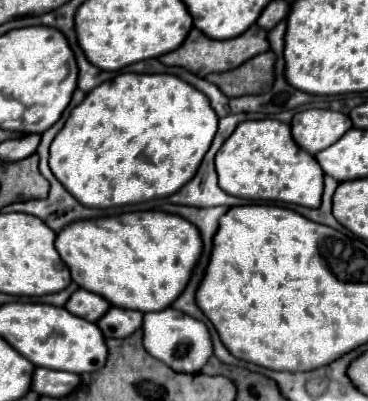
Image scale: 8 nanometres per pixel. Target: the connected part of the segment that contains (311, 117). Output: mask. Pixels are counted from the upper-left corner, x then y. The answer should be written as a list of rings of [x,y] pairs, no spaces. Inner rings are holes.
[[[308,109],[296,113],[290,127],[294,141],[310,155],[316,155],[318,151],[336,143],[348,129],[352,129],[352,121],[344,113]]]

